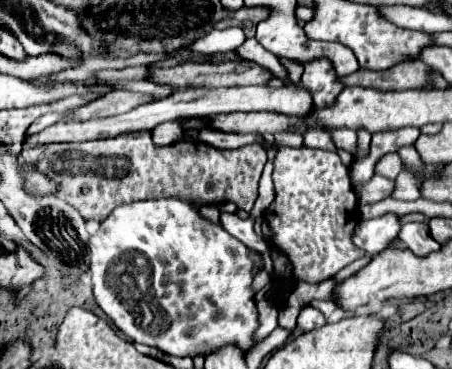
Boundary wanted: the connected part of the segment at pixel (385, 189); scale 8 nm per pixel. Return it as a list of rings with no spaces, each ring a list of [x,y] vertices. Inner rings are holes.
[[[373,175],[373,179],[367,185],[355,187],[355,191],[357,191],[357,197],[359,197],[361,205],[365,205],[365,203],[371,205],[371,203],[377,203],[377,201],[391,195],[393,181],[389,181],[385,177],[379,177],[379,175]]]

